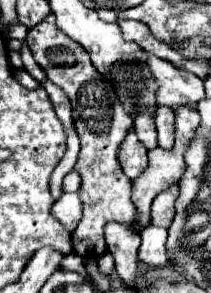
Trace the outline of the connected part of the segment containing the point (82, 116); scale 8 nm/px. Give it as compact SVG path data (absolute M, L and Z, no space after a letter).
M46 16L40 24L28 30L28 48L34 54L34 60L44 70L44 74L60 86L70 102L74 114L74 126L80 136L80 156L76 162L76 170L82 174L80 198L84 204L84 214L78 228L72 232L72 248L82 258L100 258L106 252L104 226L110 222L120 222L126 226L138 224L138 210L132 202L132 180L120 168L118 162L118 146L126 138L132 128L132 116L124 110L122 102L118 102L114 88L90 62L86 50L70 40L56 28L54 16Z

